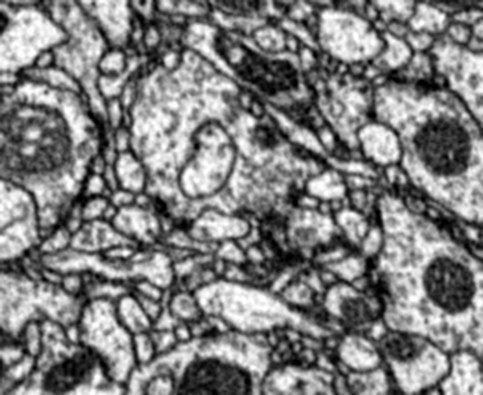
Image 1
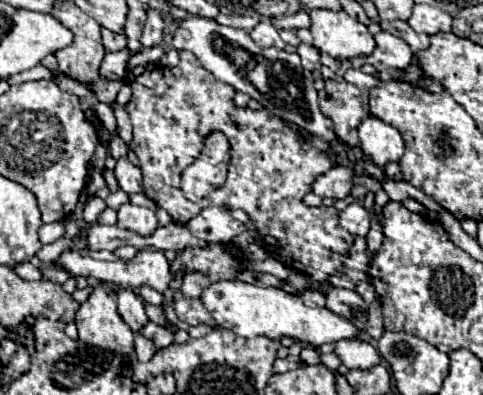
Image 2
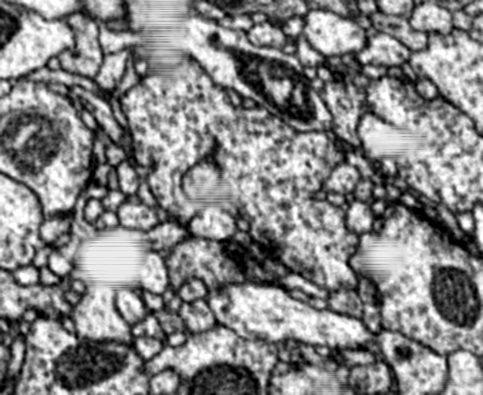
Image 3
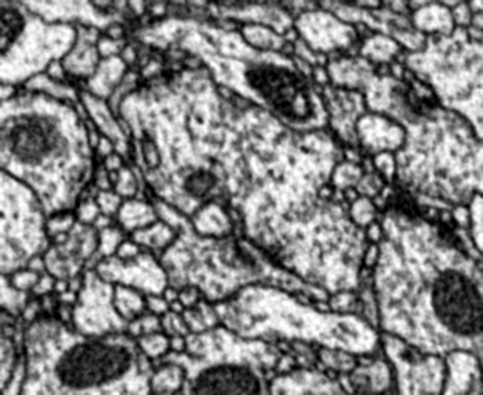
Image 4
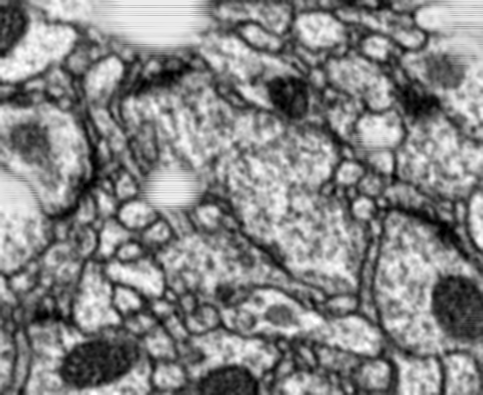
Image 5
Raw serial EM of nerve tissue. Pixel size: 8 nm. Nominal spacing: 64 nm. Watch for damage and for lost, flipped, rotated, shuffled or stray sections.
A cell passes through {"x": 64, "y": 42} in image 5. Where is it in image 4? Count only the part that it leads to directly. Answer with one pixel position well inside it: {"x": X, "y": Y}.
{"x": 37, "y": 44}

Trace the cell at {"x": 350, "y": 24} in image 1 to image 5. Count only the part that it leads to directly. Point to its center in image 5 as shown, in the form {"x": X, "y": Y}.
{"x": 313, "y": 30}

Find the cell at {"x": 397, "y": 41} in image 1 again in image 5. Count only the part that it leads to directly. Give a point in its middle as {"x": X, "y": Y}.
{"x": 375, "y": 47}

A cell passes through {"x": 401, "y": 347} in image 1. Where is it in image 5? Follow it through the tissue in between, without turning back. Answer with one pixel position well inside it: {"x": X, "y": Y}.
{"x": 417, "y": 381}

